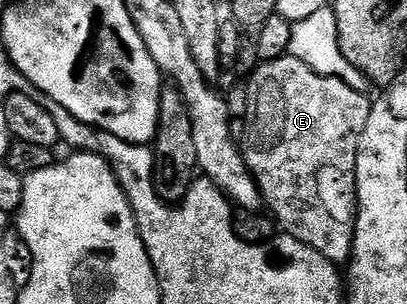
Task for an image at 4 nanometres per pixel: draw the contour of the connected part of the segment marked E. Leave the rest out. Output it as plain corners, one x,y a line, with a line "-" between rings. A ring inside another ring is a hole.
288,54
280,56
278,60
266,60
260,67
261,69
253,76
253,84
251,83
249,112
245,121
246,130
243,137
245,165
248,166
249,173
255,178
264,207
270,208
268,211
271,213
272,219
288,235
294,236
295,239
307,246
311,246
311,250
319,250
319,254
323,254
323,258
327,258
333,264
348,265
349,258
353,254
353,231
357,225
357,138
367,126
371,107
370,97
366,93
356,92
354,88
347,86
347,82
343,82
339,78
321,76
318,72
313,72
311,66
299,62
299,58

